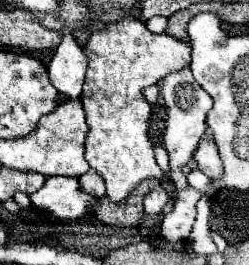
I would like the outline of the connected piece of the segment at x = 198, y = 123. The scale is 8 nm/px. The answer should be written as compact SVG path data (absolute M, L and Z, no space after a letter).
M184 67L182 71L170 73L164 79L161 90L162 103L168 109L168 119L166 119L166 133L164 133L164 147L170 155L170 181L174 187L188 187L186 175L182 173L182 167L188 165L192 159L194 149L198 147L202 135L206 133L206 113L212 109L212 99L210 95L194 81L190 67Z

